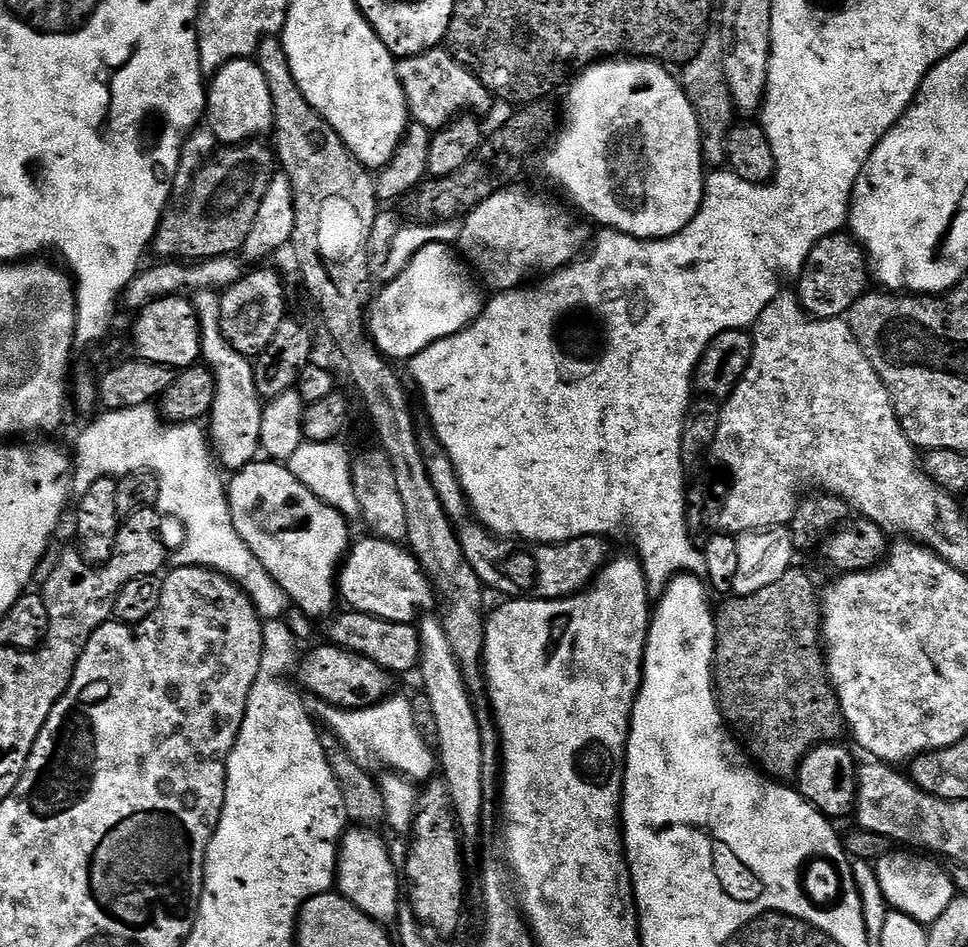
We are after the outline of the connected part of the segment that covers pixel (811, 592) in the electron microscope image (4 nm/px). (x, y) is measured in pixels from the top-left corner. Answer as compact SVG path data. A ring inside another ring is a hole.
M789 568L778 582L770 582L770 586L754 594L733 595L728 598L732 600L726 601L715 613L716 653L712 674L720 713L727 727L742 741L749 757L769 777L780 782L787 781L787 776L797 775L809 750L818 744L839 741L840 735L846 732L844 715L828 678L826 653L822 647L821 597L811 578L798 568Z

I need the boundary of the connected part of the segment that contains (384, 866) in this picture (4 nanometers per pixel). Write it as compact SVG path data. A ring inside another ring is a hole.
M352 826L345 831L340 841L340 858L336 865L338 891L358 910L370 914L370 918L381 922L395 921L398 916L396 903L402 900L402 880L398 875L398 864L392 861L382 837L368 826Z

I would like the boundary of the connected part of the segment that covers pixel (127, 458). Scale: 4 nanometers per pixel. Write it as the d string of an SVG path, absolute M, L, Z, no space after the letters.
M155 403L134 406L117 412L104 410L99 414L101 416L97 420L90 421L81 430L80 437L76 440L76 456L74 452L73 473L70 477L71 493L75 497L82 497L98 478L106 476L119 478L128 476L131 472L153 472L156 475L156 481L160 483L160 497L156 500L155 507L165 517L173 516L184 527L184 545L177 552L175 549L175 563L182 568L213 568L228 579L236 581L236 585L245 592L256 607L256 613L261 621L287 617L288 608L290 609L287 594L278 586L278 582L274 582L274 578L262 566L262 562L256 560L250 546L242 542L238 530L230 527L225 485L215 484L212 481L218 479L222 472L214 459L214 452L210 447L205 429L203 432L200 429L201 425L196 422L191 424L165 422Z

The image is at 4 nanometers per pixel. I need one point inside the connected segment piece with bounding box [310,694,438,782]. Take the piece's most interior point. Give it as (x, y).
(384, 734)

